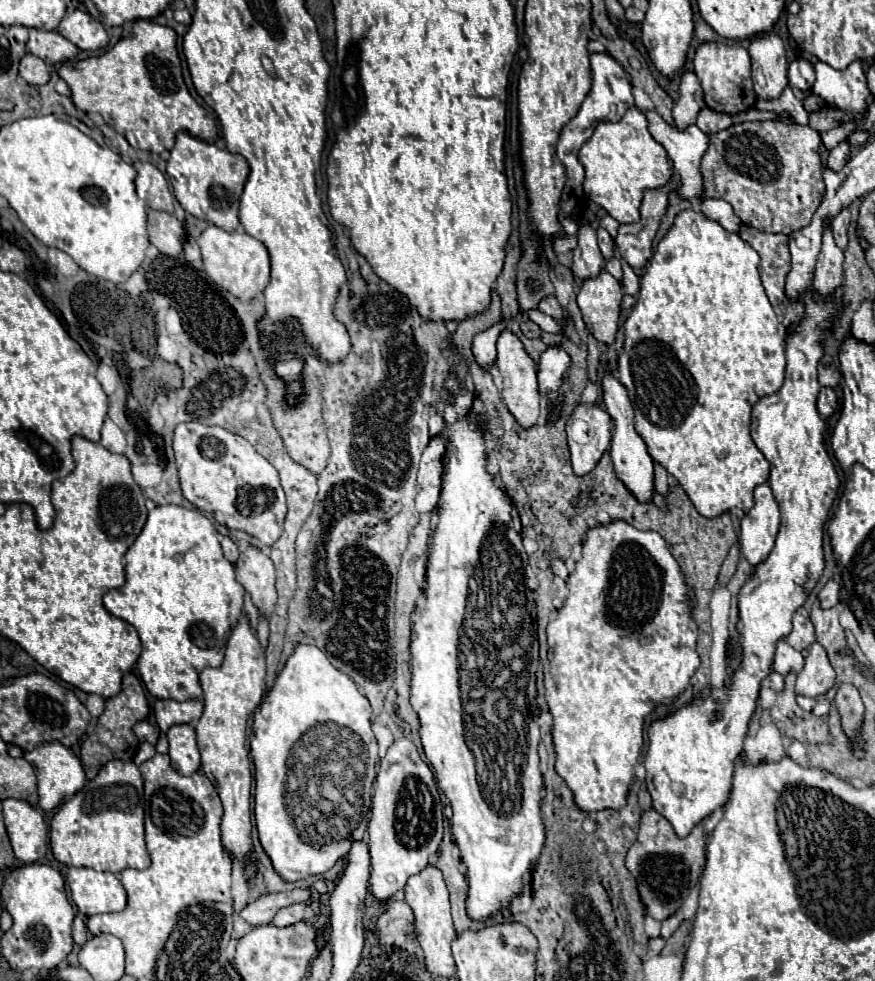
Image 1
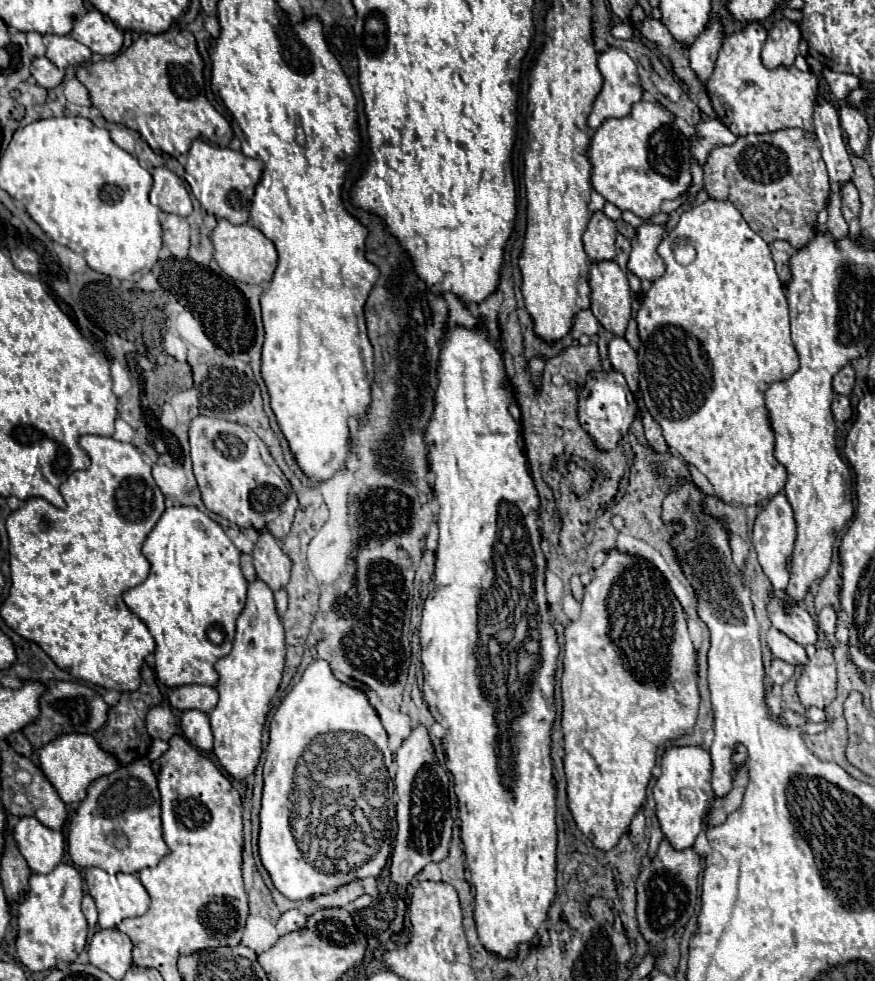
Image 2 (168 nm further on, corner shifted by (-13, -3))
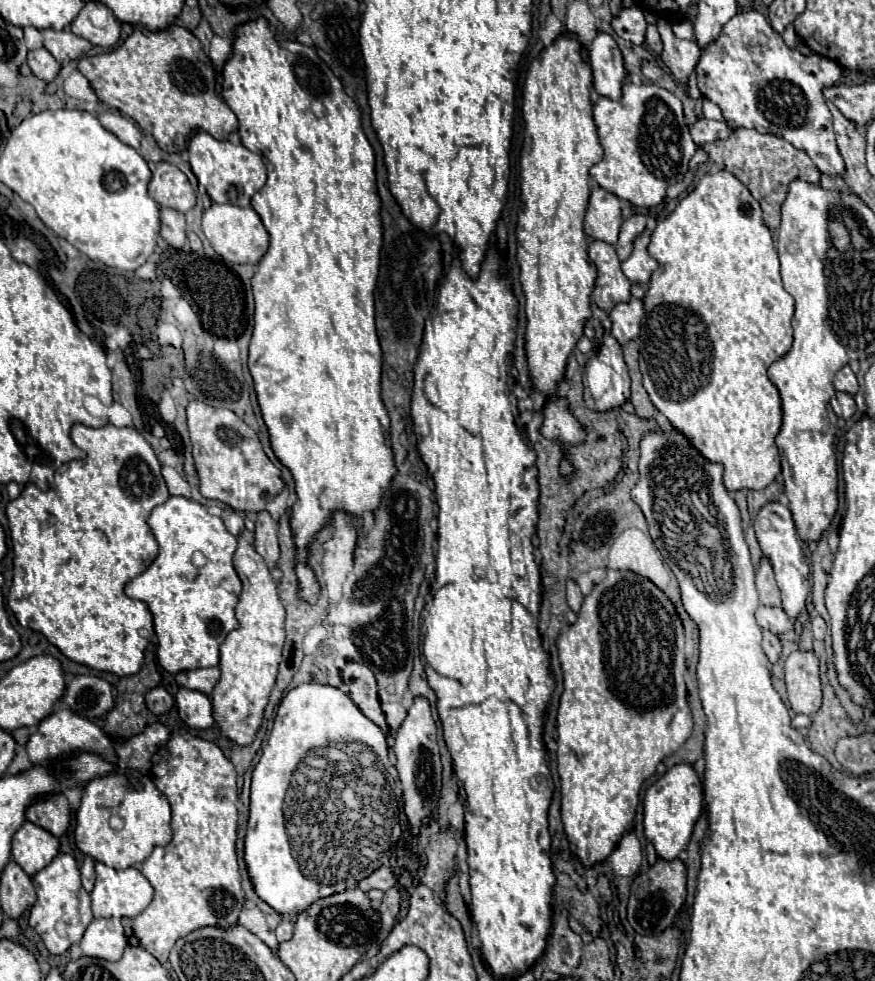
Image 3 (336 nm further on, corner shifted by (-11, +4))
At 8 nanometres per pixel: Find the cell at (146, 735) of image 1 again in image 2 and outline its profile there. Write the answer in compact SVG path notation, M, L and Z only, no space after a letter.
M157 706L147 712L147 732L151 738L161 738L169 740L177 730L177 720L167 706Z

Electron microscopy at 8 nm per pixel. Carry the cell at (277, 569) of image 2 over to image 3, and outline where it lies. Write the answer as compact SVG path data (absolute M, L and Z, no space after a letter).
M259 511L255 521L255 549L265 559L267 567L273 569L279 561L279 543L277 543L279 523L267 513Z

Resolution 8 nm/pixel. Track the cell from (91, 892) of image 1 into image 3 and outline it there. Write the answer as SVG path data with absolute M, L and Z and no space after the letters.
M103 863L95 865L97 871L97 879L95 879L95 887L91 891L91 899L93 899L93 915L95 917L135 917L139 915L153 899L153 887L151 883L143 877L143 873L135 867L127 867L125 871L117 871L111 869Z

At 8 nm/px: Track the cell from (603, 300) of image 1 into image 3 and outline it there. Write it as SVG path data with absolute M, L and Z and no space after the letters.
M605 241L589 243L589 257L597 267L597 279L593 287L593 301L609 311L613 305L631 299L631 281L621 271L621 261L615 247Z

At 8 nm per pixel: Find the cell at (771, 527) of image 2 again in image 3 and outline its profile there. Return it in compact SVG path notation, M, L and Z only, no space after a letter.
M767 503L755 523L755 533L757 533L757 539L759 539L759 545L763 549L763 555L769 557L773 569L775 569L775 579L777 579L777 585L779 585L779 591L781 591L781 605L783 605L783 611L787 613L789 619L799 619L799 615L805 611L805 601L809 597L809 591L811 591L811 585L809 585L809 563L803 555L803 547L801 547L801 539L795 531L795 525L793 525L793 517L791 517L791 511L781 505L781 503Z

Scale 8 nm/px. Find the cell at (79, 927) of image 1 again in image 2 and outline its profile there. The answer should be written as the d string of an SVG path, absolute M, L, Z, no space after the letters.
M85 894L85 898L83 898L83 914L85 914L85 918L87 918L87 924L89 924L91 928L95 928L95 926L97 926L97 908L95 908L93 898L91 898L89 894Z

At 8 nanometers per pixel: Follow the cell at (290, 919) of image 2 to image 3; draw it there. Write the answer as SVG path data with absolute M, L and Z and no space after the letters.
M283 917L279 927L275 929L275 937L277 937L279 943L283 943L283 941L289 941L291 935L293 935L293 923L291 923L289 917Z

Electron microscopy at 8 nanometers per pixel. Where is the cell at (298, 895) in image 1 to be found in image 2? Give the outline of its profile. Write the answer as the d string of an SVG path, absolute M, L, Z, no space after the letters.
M351 882L351 884L345 884L345 886L333 888L327 894L321 894L321 896L317 896L313 900L315 900L317 910L323 910L323 908L343 908L343 906L347 906L351 900L355 900L361 894L363 894L361 884L359 882Z

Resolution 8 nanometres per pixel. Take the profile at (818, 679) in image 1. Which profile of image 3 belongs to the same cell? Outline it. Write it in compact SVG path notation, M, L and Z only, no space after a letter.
M793 651L785 661L785 685L793 713L813 715L821 705L821 675L815 653Z

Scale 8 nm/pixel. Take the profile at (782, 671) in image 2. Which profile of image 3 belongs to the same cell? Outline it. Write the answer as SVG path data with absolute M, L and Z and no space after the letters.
M767 629L763 631L763 651L765 651L765 655L767 655L767 659L771 663L775 663L779 659L779 653L781 653L779 639L771 631L767 631Z

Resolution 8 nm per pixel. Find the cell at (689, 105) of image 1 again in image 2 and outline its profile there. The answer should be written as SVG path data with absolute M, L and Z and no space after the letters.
M719 22L709 24L701 32L701 36L689 46L689 64L703 88L707 86L707 80L711 78L713 68L715 68L715 58L721 48L721 40L723 40L721 30L723 26Z

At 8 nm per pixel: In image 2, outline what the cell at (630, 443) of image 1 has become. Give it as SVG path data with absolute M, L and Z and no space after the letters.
M613 338L609 342L609 362L613 366L613 370L621 372L627 380L629 390L633 392L633 396L637 398L637 390L639 390L639 382L637 382L637 354L635 350L627 344L625 338Z

